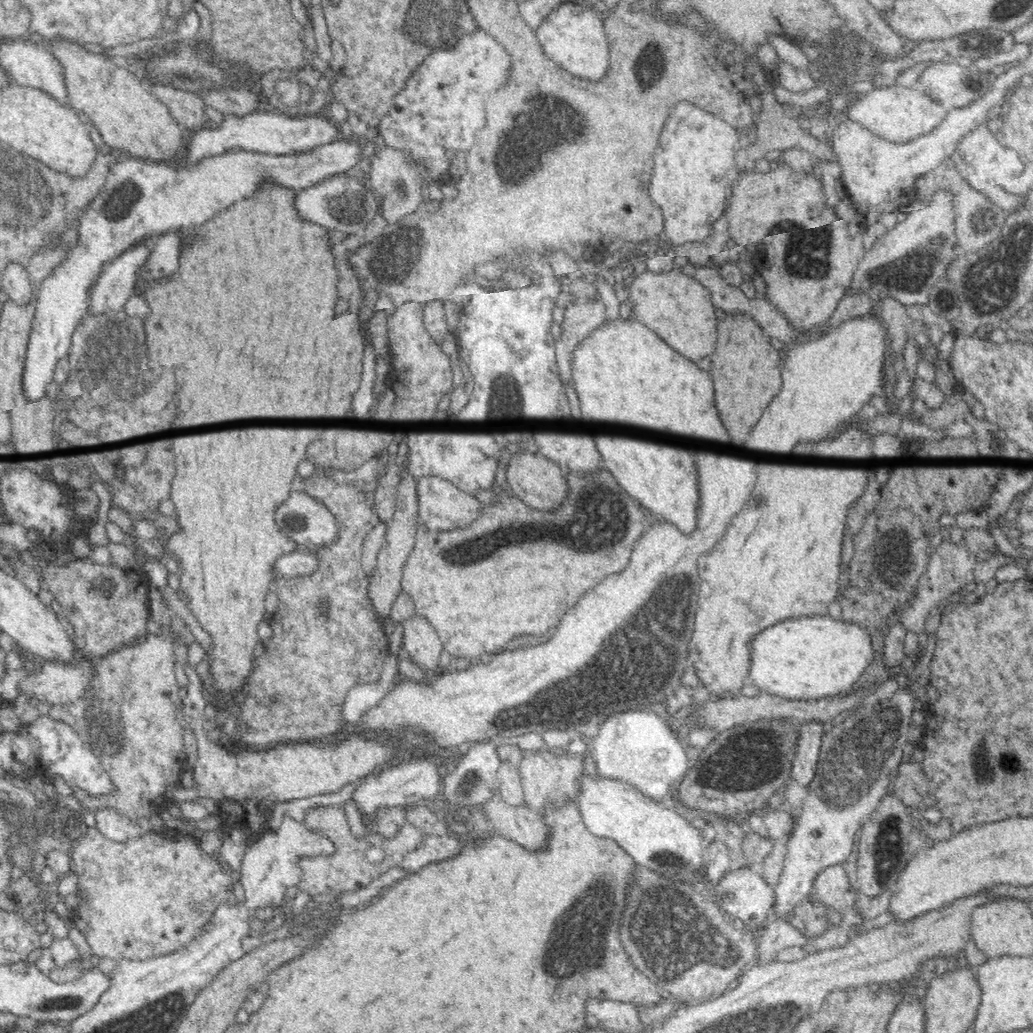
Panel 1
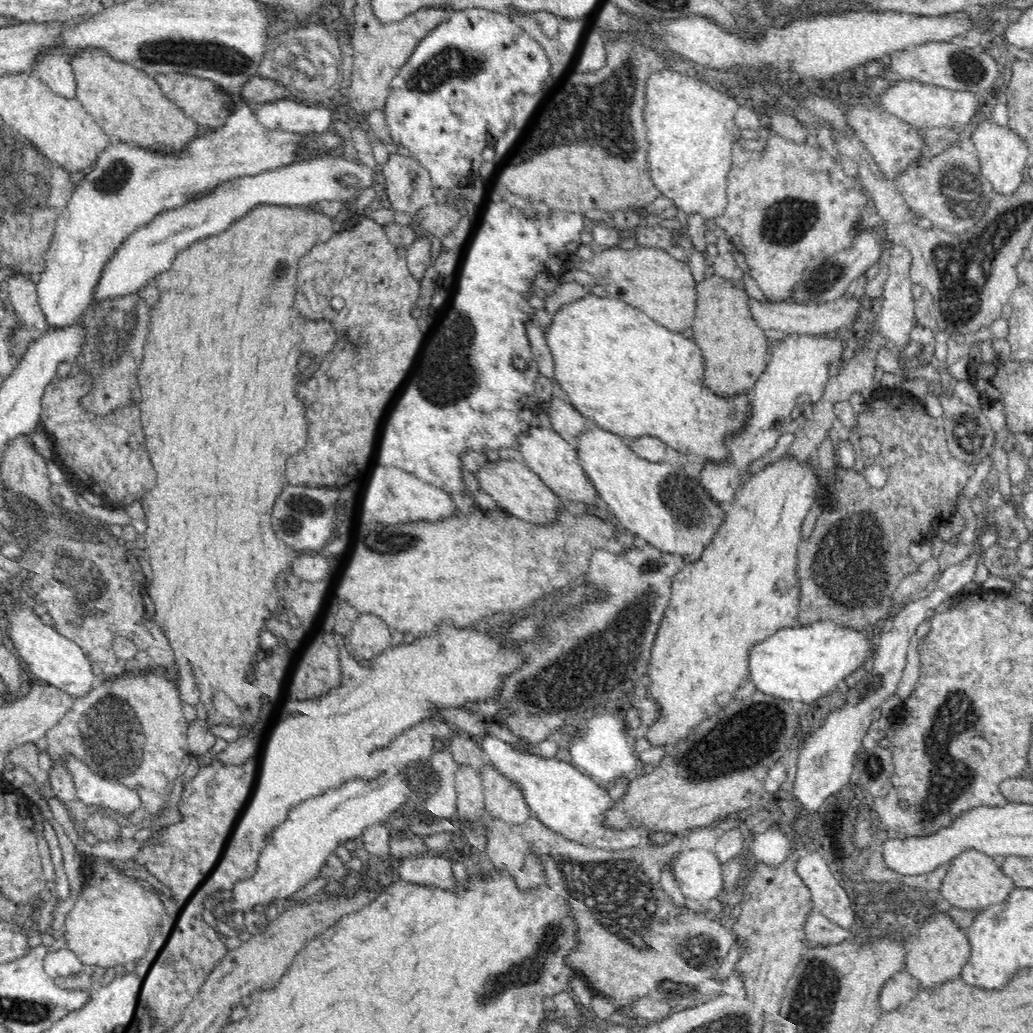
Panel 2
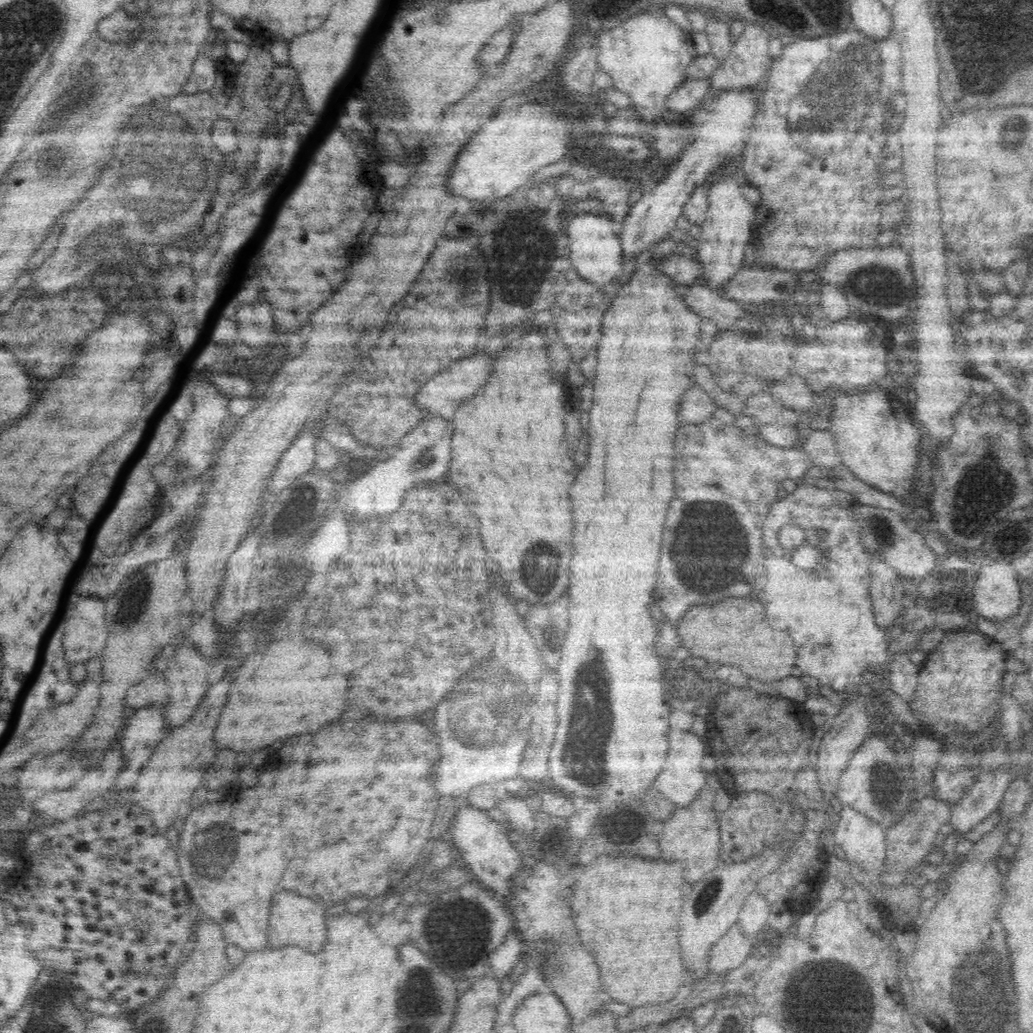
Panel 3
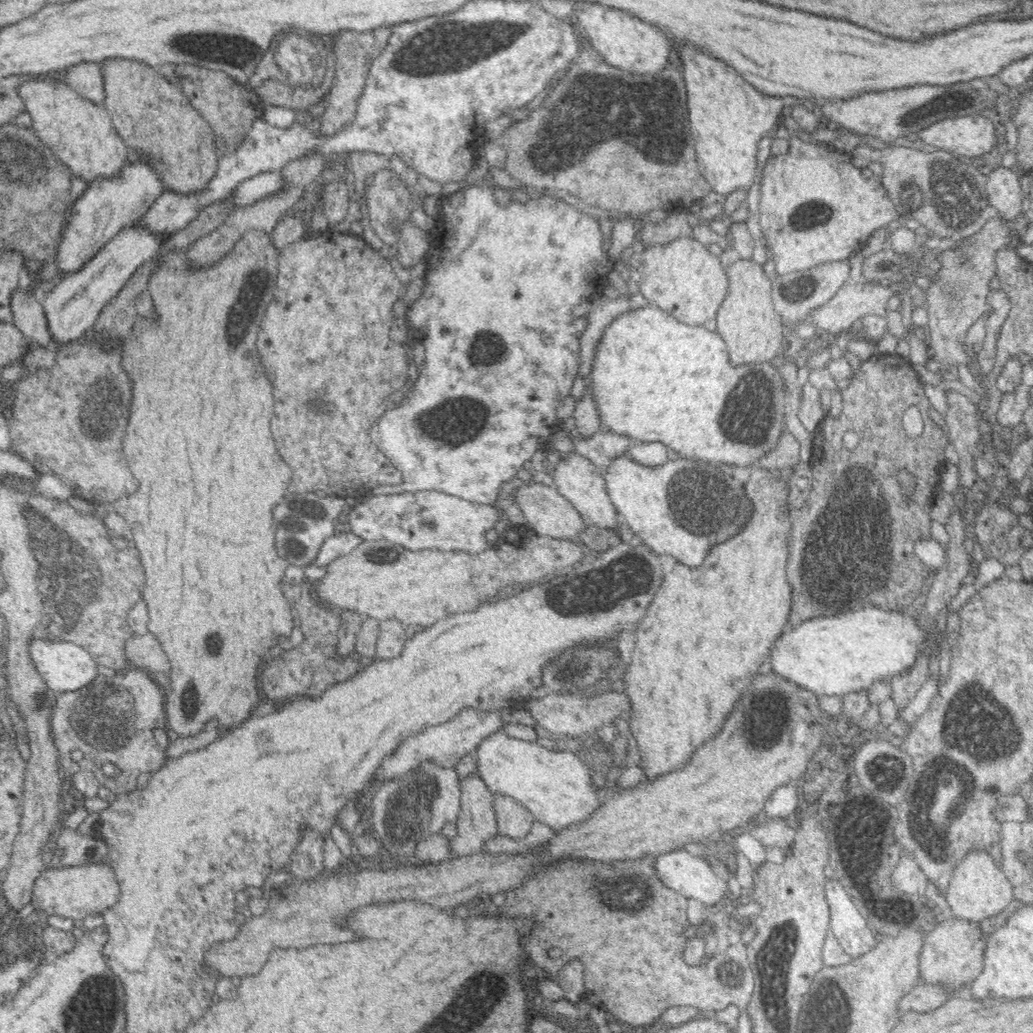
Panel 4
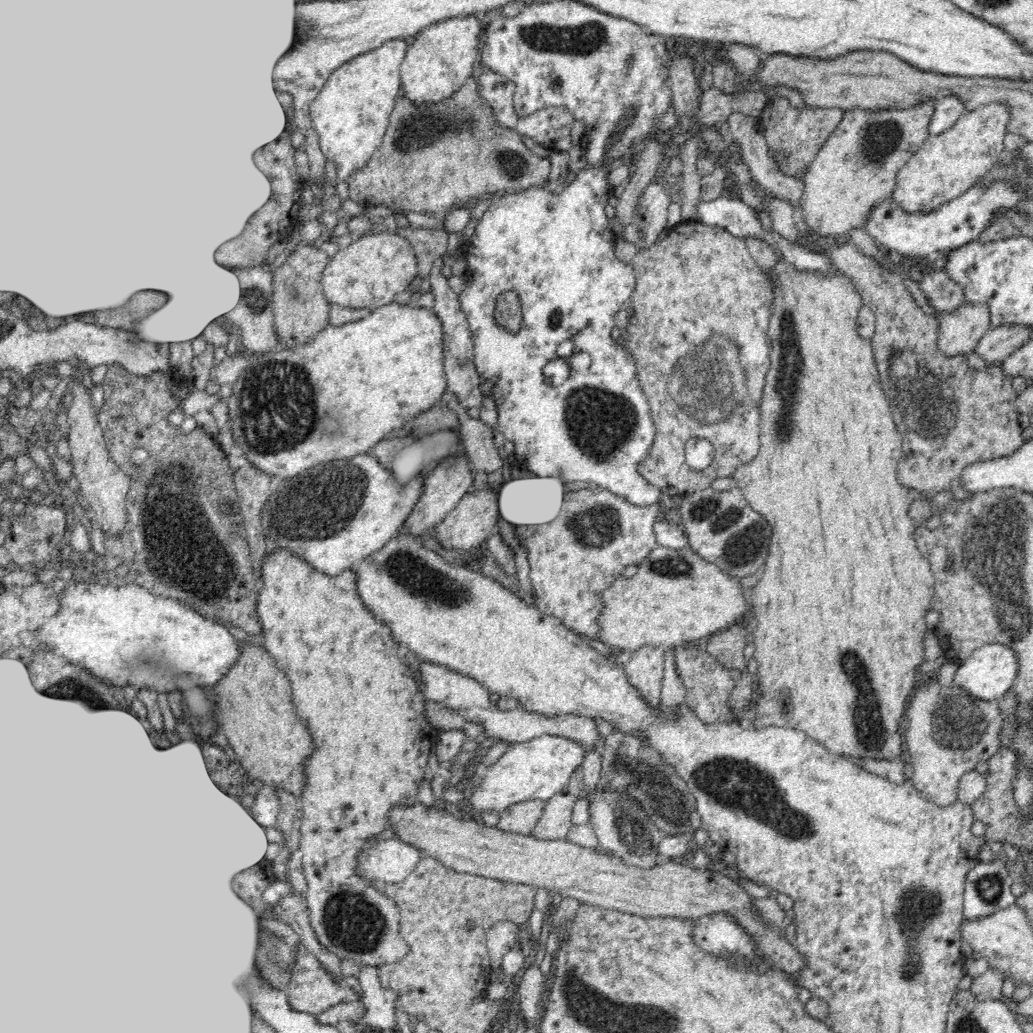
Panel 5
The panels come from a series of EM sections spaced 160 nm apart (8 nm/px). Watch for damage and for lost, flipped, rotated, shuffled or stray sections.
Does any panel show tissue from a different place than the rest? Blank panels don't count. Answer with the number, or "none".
3

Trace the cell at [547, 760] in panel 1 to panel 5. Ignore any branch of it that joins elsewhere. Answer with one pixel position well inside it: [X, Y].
[520, 818]

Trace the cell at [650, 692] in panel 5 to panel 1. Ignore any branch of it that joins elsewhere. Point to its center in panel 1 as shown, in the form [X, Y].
[420, 639]

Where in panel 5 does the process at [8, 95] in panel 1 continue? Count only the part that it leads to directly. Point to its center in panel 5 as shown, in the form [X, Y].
[949, 163]

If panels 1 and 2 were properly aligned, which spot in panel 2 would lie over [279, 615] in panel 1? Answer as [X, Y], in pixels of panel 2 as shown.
[273, 621]

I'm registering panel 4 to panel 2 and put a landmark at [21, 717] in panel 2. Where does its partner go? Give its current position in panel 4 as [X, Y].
[22, 705]

